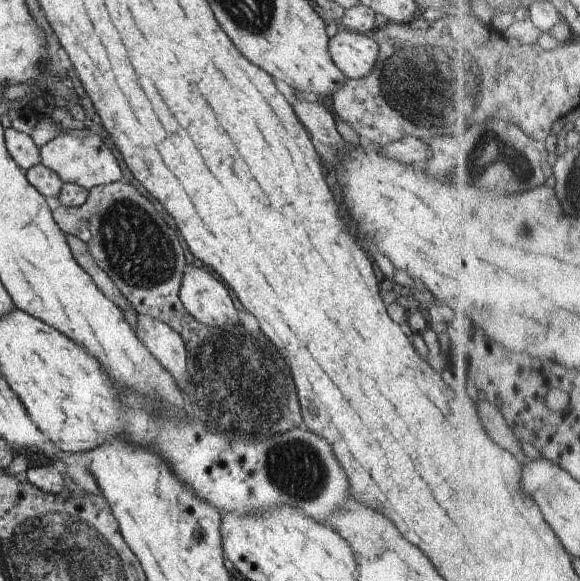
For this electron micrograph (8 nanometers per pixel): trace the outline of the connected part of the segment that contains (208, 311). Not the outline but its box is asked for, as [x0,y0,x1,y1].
[179,268,239,328]

